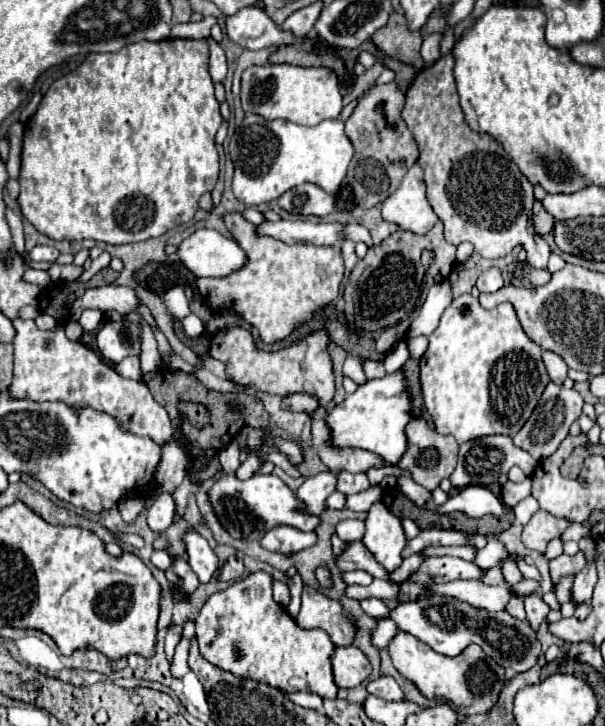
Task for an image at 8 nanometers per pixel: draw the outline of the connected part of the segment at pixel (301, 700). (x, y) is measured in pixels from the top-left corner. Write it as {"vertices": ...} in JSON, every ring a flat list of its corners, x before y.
{"vertices":[[290,693,288,695,296,705,300,707,310,707,310,709,320,710,323,707,323,699,314,693]]}

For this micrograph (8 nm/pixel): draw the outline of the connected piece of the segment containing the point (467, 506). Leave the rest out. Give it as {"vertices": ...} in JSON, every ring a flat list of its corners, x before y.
{"vertices":[[470,485,464,487,456,497,450,497,442,507,436,507,438,513,452,513,452,511,462,511,468,517,482,517,492,513,494,517,500,517,504,513,502,501,492,495,490,489,482,485]]}

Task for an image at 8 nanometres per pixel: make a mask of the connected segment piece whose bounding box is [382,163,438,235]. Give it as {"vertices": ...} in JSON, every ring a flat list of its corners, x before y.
{"vertices":[[418,163,410,167,402,185,382,203,382,217,400,229,418,235,424,235,434,227,438,217,426,201,424,175]]}

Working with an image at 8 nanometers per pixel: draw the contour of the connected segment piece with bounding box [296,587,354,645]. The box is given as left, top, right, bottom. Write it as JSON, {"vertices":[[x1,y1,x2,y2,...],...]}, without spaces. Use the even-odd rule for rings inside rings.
{"vertices":[[304,587,296,623,304,629,324,629,334,645,352,645,354,627,352,621,344,617,340,601,328,599,312,587]]}

